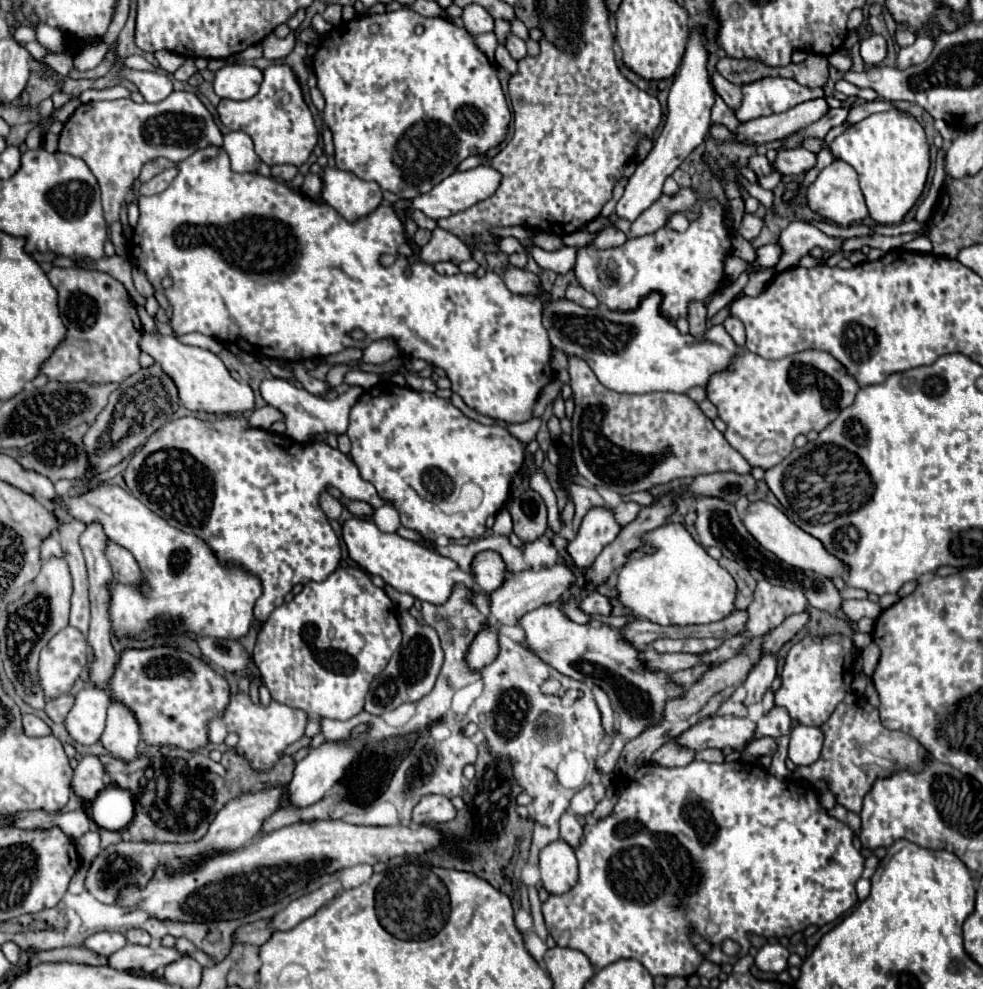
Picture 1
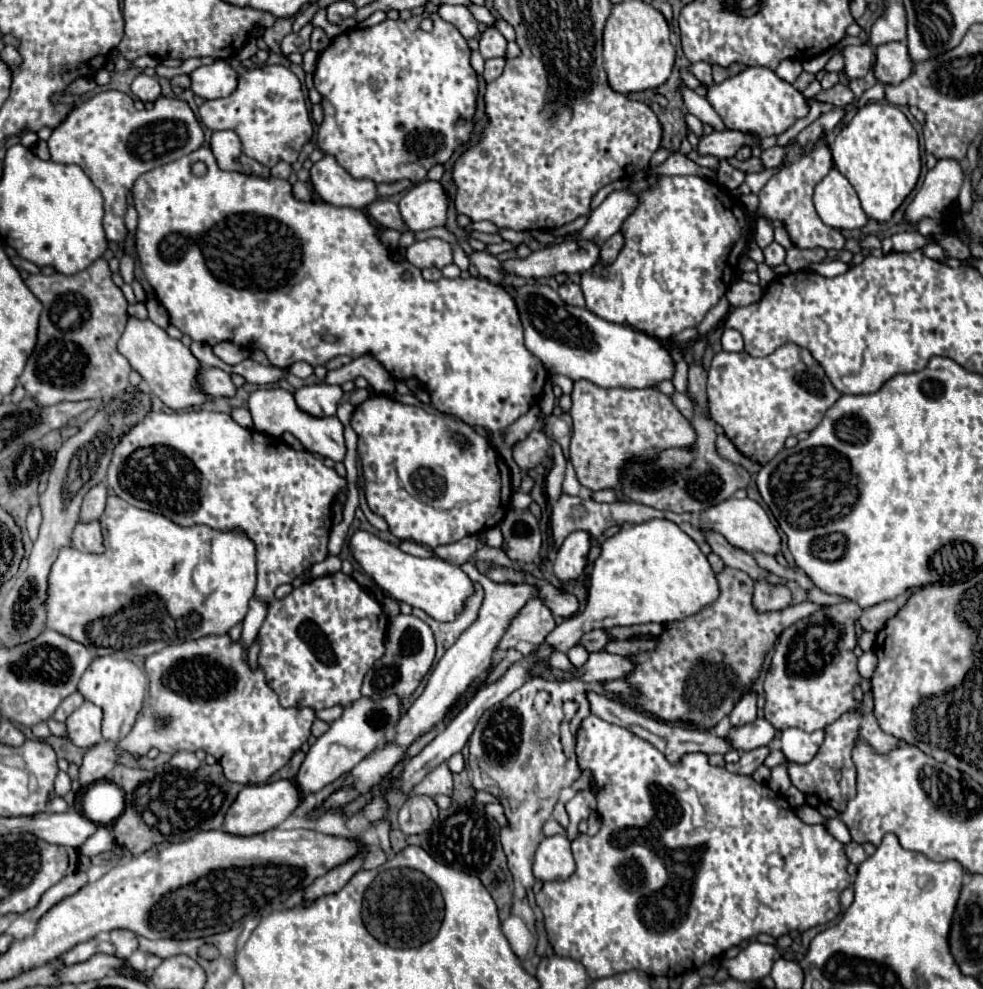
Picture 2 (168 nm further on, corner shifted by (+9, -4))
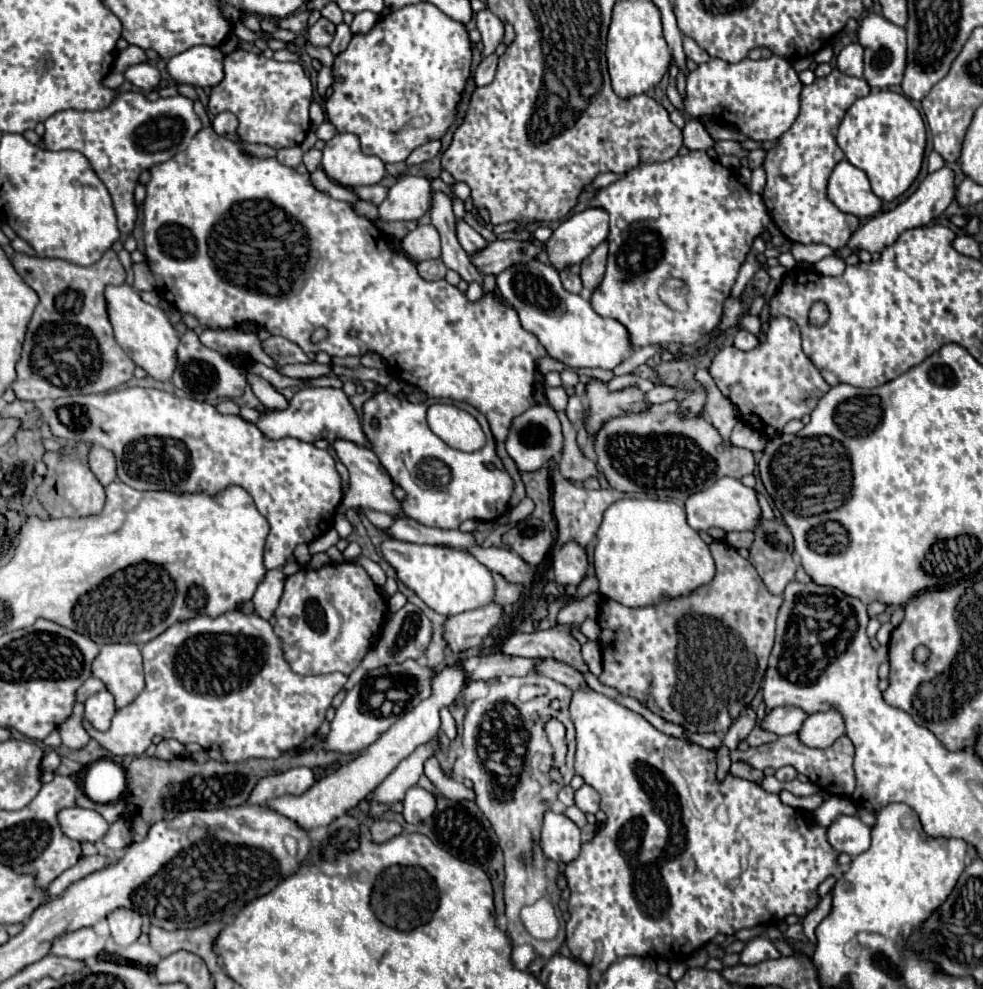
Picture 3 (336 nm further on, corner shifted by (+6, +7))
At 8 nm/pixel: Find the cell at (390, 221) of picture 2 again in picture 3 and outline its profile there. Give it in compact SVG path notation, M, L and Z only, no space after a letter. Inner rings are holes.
M364 185L364 187L354 187L352 189L360 199L364 199L364 201L370 201L370 203L374 203L374 205L380 205L382 201L384 201L384 197L386 197L386 187L382 187L382 185Z

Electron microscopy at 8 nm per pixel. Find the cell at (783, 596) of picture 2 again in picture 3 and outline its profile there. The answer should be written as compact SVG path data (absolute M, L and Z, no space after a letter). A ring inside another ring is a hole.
M760 519L754 529L754 543L750 547L750 563L756 567L766 589L782 595L784 587L794 581L796 563L792 559L792 533L778 519Z

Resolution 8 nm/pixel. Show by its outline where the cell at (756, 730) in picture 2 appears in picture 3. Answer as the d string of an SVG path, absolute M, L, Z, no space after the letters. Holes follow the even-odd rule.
M776 707L770 713L766 713L762 727L776 735L798 733L800 725L804 723L804 717L808 717L808 715L810 713L806 713L804 709L798 709L798 707Z

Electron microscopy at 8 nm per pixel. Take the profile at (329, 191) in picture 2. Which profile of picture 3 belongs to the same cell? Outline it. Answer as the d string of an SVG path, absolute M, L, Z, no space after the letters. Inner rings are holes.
M336 133L324 147L322 169L326 175L344 185L376 185L384 177L384 163L376 155L364 155L354 133Z

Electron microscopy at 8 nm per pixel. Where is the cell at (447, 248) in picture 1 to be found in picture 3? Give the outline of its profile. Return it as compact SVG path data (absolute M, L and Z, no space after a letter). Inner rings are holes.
M418 225L414 231L404 235L400 245L416 263L440 257L440 235L434 225Z

